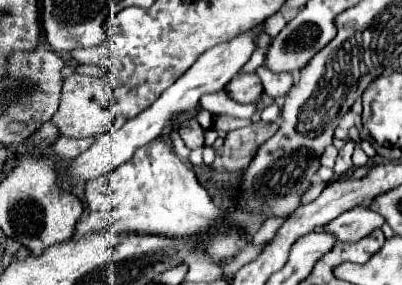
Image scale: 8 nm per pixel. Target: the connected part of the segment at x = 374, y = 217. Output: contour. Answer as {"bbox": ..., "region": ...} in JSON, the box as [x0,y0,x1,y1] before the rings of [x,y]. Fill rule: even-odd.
{"bbox":[325,206,385,242],"region":[[[359,206],[357,210],[349,210],[347,214],[337,216],[325,226],[325,230],[339,242],[357,242],[375,228],[381,228],[383,222],[385,220],[379,214],[373,214],[373,210],[369,210],[367,206]]]}

